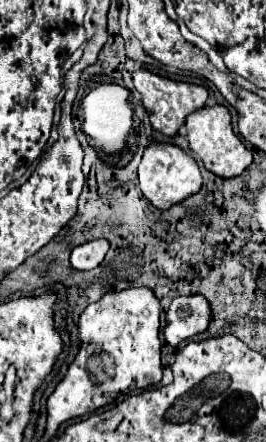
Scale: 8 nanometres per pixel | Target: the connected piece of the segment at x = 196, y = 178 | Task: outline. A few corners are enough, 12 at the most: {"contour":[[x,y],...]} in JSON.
{"contour":[[150,144],[140,190],[168,210],[198,194],[196,160],[174,144]]}

